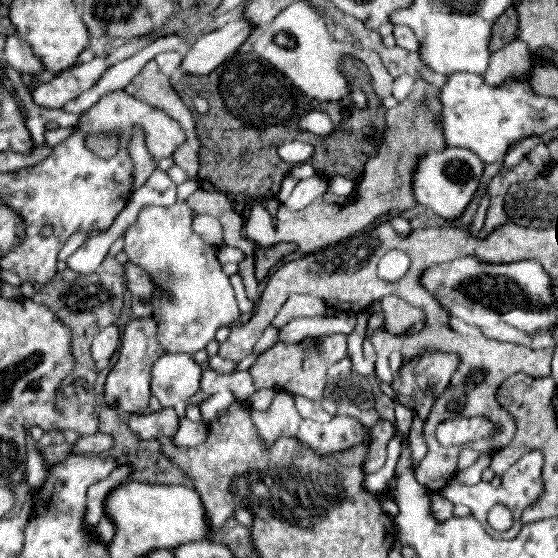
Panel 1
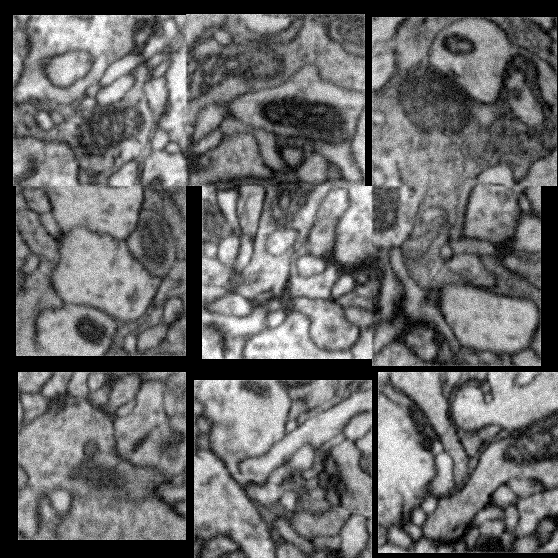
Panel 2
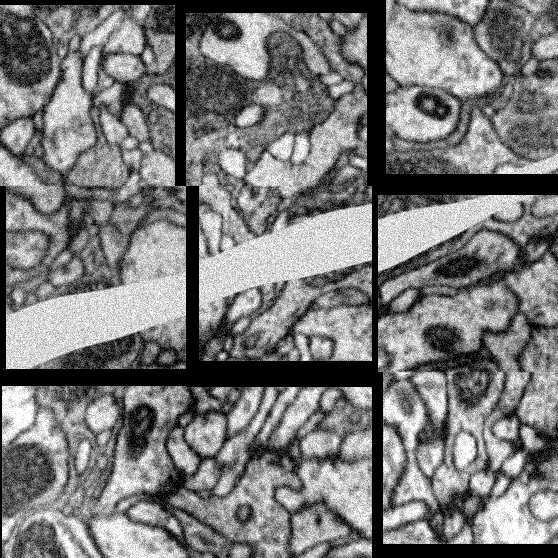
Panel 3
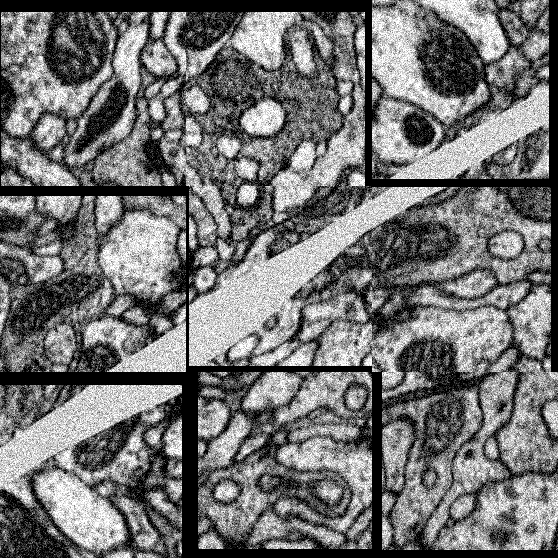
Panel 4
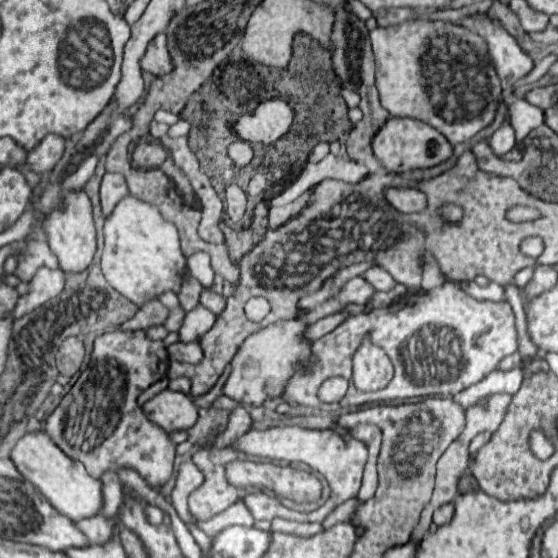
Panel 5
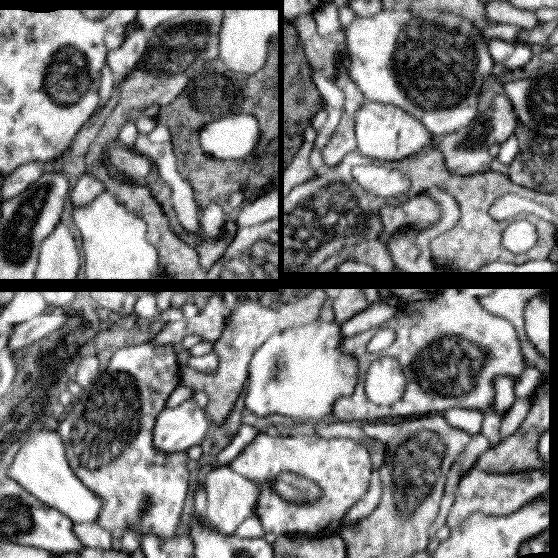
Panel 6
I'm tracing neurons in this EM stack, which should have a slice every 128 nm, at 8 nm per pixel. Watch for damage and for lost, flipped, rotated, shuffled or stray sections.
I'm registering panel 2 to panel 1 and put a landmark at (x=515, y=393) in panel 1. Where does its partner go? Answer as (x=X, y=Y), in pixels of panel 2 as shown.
(x=347, y=199)

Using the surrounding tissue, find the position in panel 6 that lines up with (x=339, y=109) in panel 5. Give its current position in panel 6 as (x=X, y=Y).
(x=327, y=103)

